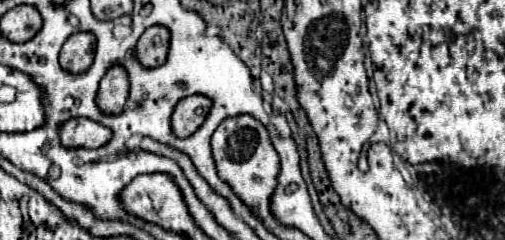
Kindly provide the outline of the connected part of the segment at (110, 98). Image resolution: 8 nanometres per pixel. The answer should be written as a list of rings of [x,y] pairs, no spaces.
[[[111,67],[99,83],[97,91],[97,107],[103,113],[119,115],[125,109],[129,95],[129,77],[123,67]]]

